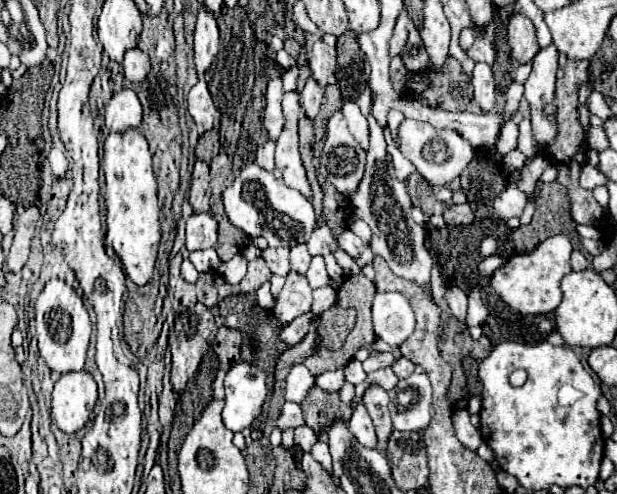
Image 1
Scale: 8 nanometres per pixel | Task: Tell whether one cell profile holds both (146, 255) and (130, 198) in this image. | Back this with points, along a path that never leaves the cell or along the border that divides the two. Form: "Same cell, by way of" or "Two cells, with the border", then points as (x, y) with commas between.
Same cell, by way of (135, 227)

